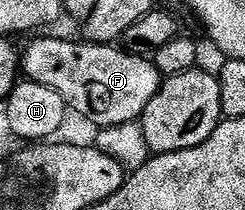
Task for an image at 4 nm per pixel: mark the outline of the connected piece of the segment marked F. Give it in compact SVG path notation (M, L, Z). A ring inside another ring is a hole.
M43 34L35 40L26 49L25 47L21 52L21 72L26 79L32 80L33 82L41 82L41 86L49 86L53 90L57 90L57 94L61 94L61 98L66 102L68 109L72 113L75 112L79 116L84 116L91 124L96 124L96 129L102 130L104 128L112 128L113 126L121 126L122 124L134 124L140 119L145 110L145 106L149 106L149 102L153 102L153 98L158 94L159 87L163 84L164 77L159 75L157 66L155 65L154 59L146 56L135 56L133 53L124 50L119 46L112 46L109 44L93 44L90 42L80 42L78 39L75 40L58 40L55 36L47 36L51 34Z

